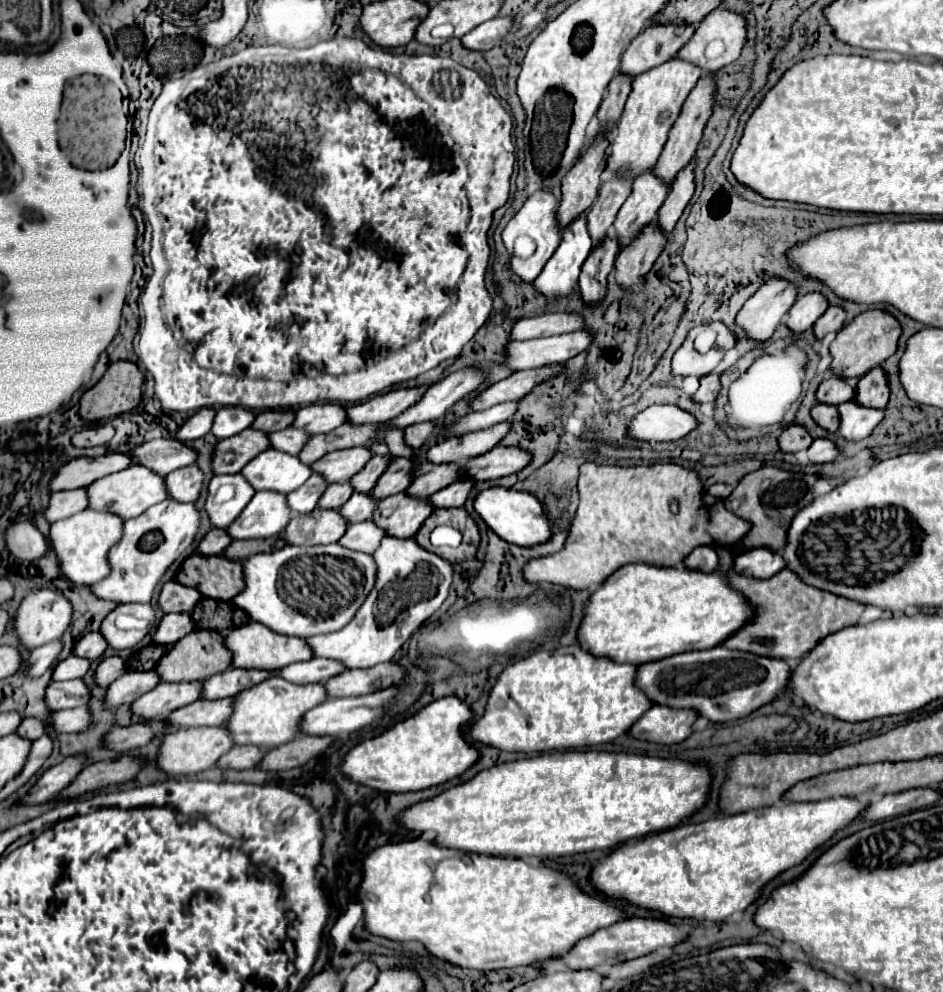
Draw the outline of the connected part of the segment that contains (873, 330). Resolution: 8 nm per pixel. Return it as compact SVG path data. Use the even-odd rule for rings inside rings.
M866 311L858 315L848 327L838 331L836 339L830 343L830 371L846 381L862 377L866 371L878 367L882 361L886 361L890 355L894 355L896 345L900 337L900 325L898 321L886 313L886 311Z

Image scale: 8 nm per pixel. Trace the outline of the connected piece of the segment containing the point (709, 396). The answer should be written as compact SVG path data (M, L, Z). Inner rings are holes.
M710 373L700 379L700 389L692 395L694 403L710 403L718 397L720 393L720 375Z

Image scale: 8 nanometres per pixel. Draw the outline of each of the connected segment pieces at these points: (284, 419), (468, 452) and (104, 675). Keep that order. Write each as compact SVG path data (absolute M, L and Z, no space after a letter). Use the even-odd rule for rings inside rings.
M262 411L256 415L256 419L250 427L258 429L258 431L272 433L272 431L280 431L280 429L290 427L292 421L294 421L292 411Z
M498 423L494 427L482 429L476 433L468 433L464 437L446 439L446 441L430 447L426 453L426 459L434 465L440 465L440 463L462 465L464 459L472 459L472 457L482 455L482 453L490 451L492 447L496 447L498 441L508 433L508 429L510 429L510 423Z
M108 657L104 659L98 669L94 671L94 681L98 687L108 687L114 679L118 679L122 673L126 673L126 663L122 657Z

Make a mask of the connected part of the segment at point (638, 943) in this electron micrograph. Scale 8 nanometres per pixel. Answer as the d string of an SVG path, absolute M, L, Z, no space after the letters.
M648 917L622 919L622 921L614 923L612 927L598 929L594 935L580 939L566 955L556 955L550 961L562 961L568 969L596 969L600 965L608 967L608 963L616 965L616 963L622 963L622 961L628 961L628 959L648 955L648 953L656 951L656 947L674 947L682 939L684 939L684 935L668 921L648 919Z

